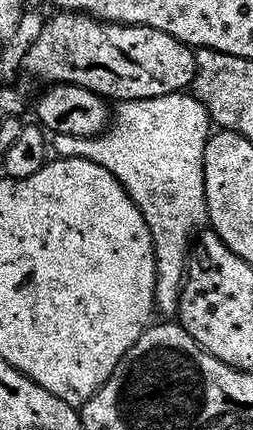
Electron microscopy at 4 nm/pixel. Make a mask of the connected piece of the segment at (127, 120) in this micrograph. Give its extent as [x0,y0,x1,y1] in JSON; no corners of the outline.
[51,92,212,286]

